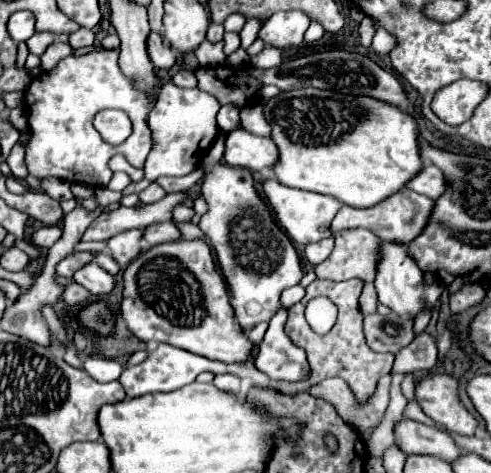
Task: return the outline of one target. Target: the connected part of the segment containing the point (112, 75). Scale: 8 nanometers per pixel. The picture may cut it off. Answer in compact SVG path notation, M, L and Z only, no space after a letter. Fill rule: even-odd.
M96 47L84 55L64 57L54 69L34 77L24 93L32 133L26 145L26 167L30 175L38 179L58 177L92 187L106 187L112 179L108 161L114 155L124 155L134 167L142 167L152 149L146 117L154 109L156 97L164 85L162 77L156 79L158 85L152 91L138 89L132 77L122 73L118 65L118 51L104 47ZM104 109L120 109L130 117L134 131L122 145L112 147L102 141L98 131L94 135L94 117Z

